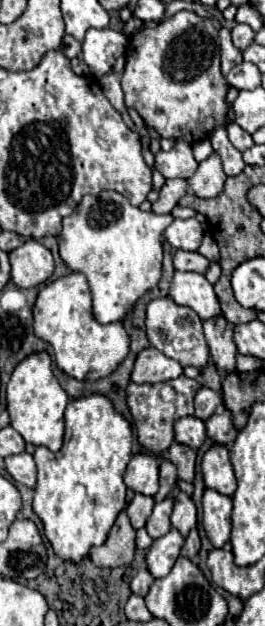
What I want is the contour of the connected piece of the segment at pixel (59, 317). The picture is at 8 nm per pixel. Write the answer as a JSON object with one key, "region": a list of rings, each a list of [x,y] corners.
{"region":[[[71,272],[55,282],[49,282],[45,288],[39,290],[37,302],[33,306],[33,330],[37,334],[37,338],[45,340],[51,344],[53,352],[55,352],[55,362],[57,366],[71,378],[77,380],[99,380],[109,376],[121,362],[123,358],[129,354],[129,336],[123,328],[123,322],[117,324],[97,324],[97,320],[91,314],[91,294],[89,294],[89,286],[85,276]]]}

